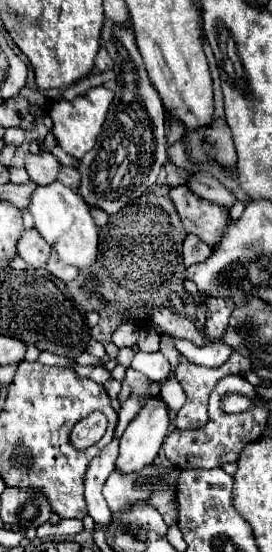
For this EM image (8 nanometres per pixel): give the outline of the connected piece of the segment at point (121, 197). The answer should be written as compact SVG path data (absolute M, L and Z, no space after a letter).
M105 21L101 45L115 61L117 89L95 147L79 161L77 169L81 173L79 191L85 203L111 215L155 185L161 167L169 161L169 155L165 145L163 103L157 89L149 81L143 59L135 45L135 35L123 33L123 29L111 29L111 25Z

